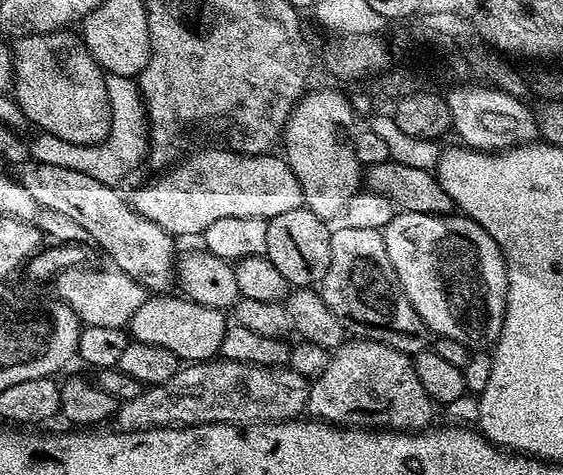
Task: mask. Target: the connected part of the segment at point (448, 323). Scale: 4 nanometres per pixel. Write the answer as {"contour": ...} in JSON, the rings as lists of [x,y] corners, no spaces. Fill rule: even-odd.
{"contour":[[[411,211],[395,213],[381,233],[388,249],[388,261],[392,261],[392,269],[396,269],[396,277],[408,301],[412,301],[412,309],[420,313],[427,332],[440,339],[460,341],[460,345],[474,353],[493,348],[504,325],[508,293],[506,259],[493,237],[479,223],[473,223],[461,213],[429,215]]]}

